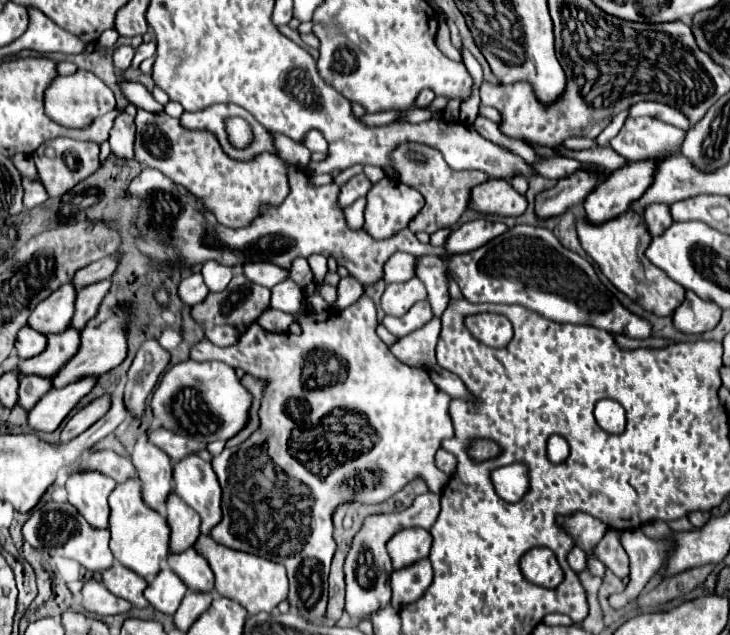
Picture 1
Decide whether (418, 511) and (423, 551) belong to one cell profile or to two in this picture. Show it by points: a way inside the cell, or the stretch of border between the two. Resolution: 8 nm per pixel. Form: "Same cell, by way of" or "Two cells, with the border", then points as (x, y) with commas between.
Two cells, with the border (395, 568), (386, 547), (388, 541), (397, 532), (405, 528), (423, 527), (430, 530)

